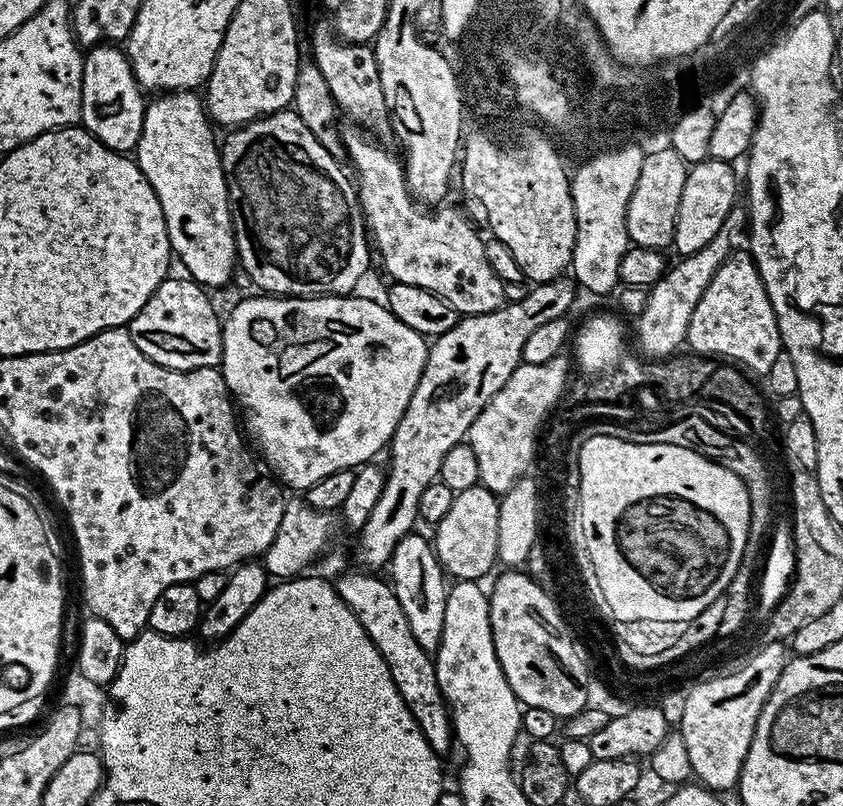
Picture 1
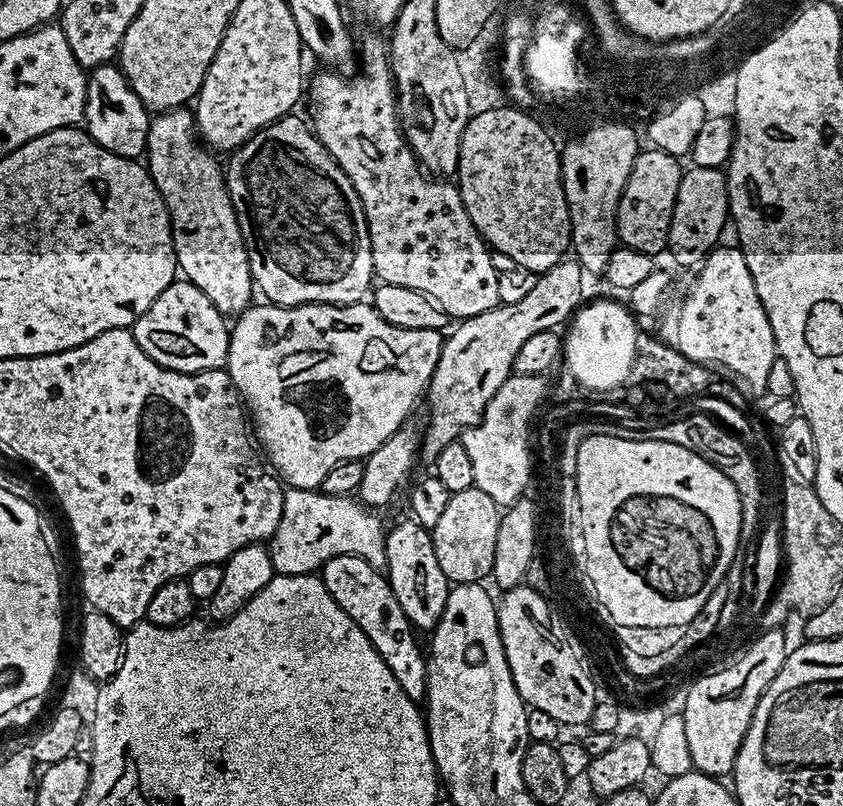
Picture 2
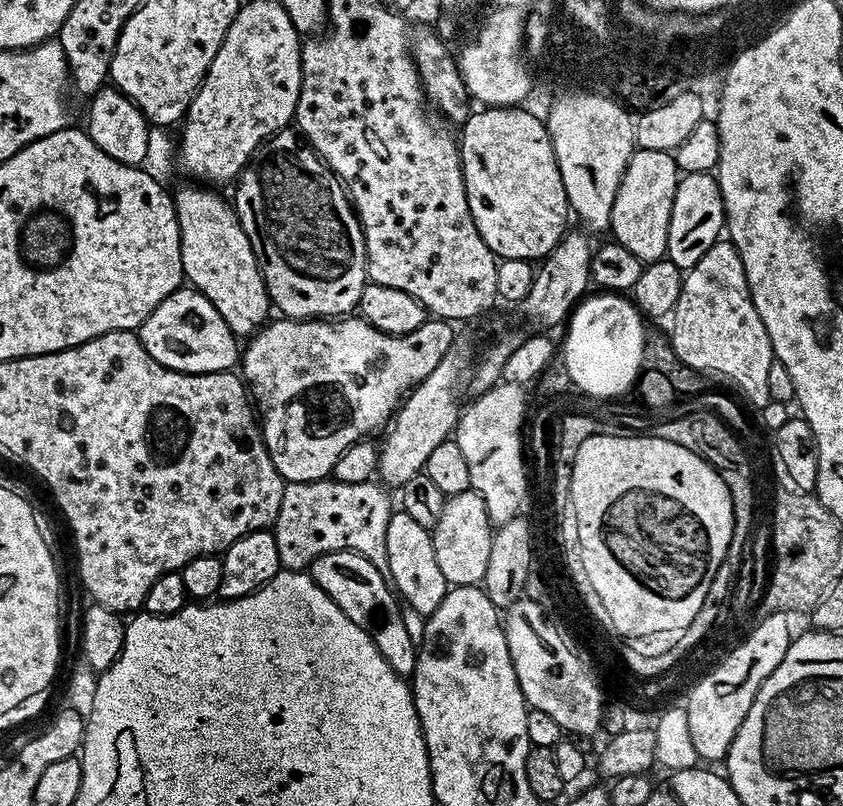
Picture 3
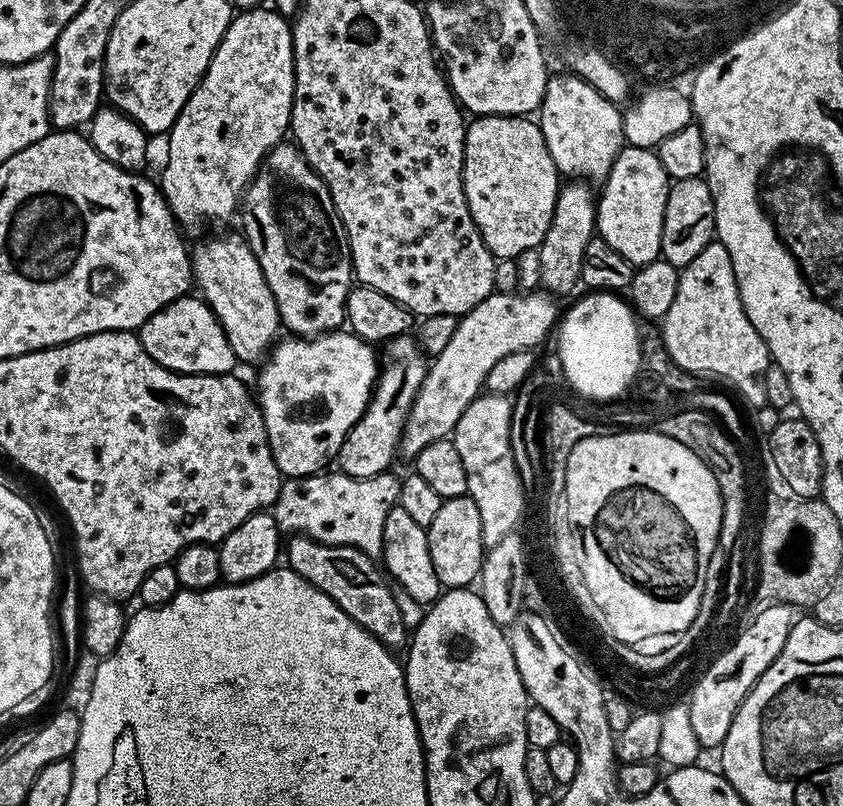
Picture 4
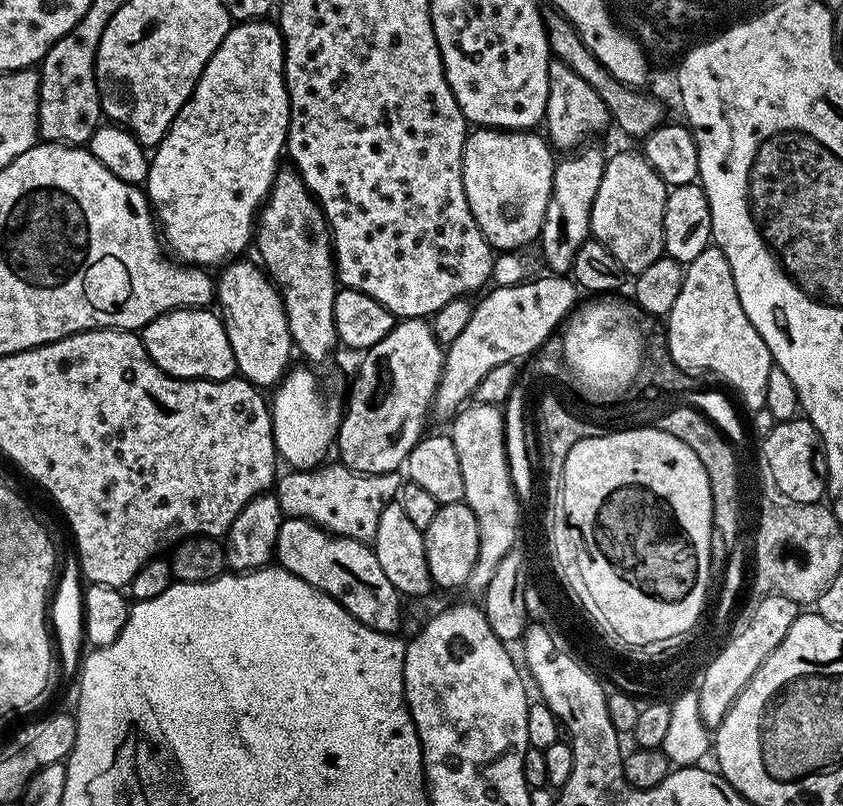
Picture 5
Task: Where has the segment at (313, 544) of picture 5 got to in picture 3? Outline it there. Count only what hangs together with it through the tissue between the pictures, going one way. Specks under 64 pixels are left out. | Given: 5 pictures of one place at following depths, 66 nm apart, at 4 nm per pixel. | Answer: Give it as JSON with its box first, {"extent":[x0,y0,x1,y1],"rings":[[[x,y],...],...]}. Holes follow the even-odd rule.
{"extent":[310,551,417,677],"rings":[[[354,551],[324,553],[310,565],[310,575],[313,582],[338,606],[338,610],[354,622],[354,626],[362,626],[362,630],[366,630],[374,646],[378,646],[382,658],[390,662],[397,674],[411,677],[416,665],[417,646],[410,640],[402,620],[401,601],[394,589],[386,586],[382,575],[368,559]]]}

